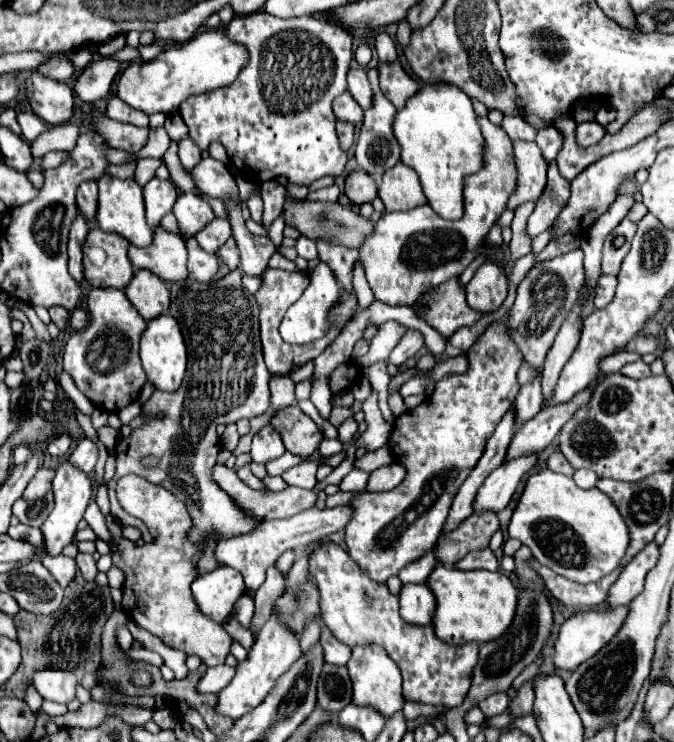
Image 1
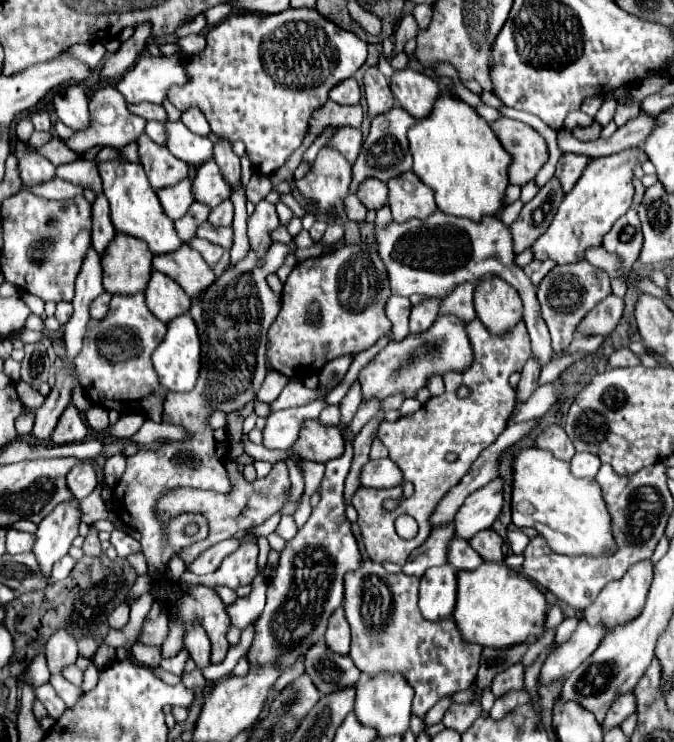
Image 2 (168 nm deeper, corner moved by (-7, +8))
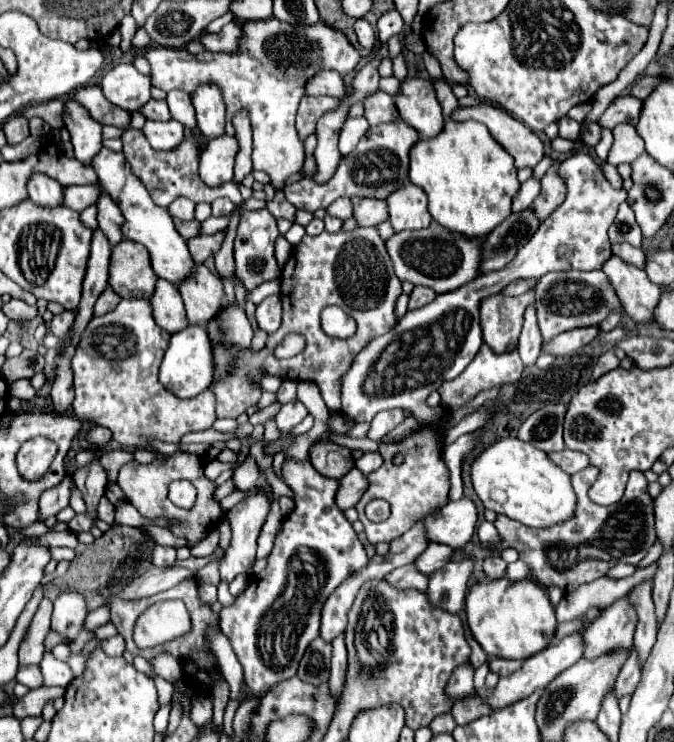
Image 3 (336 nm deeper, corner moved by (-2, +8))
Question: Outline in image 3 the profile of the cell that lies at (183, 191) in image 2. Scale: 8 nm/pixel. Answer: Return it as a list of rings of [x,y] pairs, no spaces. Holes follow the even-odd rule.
[[[178,198],[170,204],[168,212],[180,220],[194,220],[194,208],[196,208],[196,204],[190,202],[188,198]]]

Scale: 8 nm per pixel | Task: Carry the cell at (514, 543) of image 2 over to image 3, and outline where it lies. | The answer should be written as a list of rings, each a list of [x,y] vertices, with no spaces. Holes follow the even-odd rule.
[[[486,520],[478,526],[478,538],[480,538],[480,542],[482,542],[484,546],[488,546],[488,544],[498,544],[498,542],[500,542],[498,532],[496,532],[496,526],[494,526],[492,522],[486,522]]]

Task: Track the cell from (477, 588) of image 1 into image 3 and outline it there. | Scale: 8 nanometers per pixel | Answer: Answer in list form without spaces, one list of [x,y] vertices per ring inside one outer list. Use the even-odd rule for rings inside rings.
[[[508,578],[476,582],[466,596],[466,614],[472,636],[488,656],[526,660],[550,646],[556,634],[556,614],[546,588],[536,582],[512,582]]]

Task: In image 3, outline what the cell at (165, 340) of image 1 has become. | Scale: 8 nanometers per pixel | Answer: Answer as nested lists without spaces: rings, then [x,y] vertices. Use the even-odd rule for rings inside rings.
[[[188,326],[186,330],[172,334],[170,346],[164,354],[160,366],[160,382],[178,398],[196,398],[200,392],[208,390],[214,380],[214,356],[210,338],[204,326]]]

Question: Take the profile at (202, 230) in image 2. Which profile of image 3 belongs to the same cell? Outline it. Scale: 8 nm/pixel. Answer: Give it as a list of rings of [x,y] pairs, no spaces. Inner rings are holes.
[[[174,218],[174,224],[176,224],[176,230],[180,232],[180,236],[186,238],[186,240],[192,238],[192,236],[196,236],[198,230],[200,230],[200,222],[184,222],[184,220]]]

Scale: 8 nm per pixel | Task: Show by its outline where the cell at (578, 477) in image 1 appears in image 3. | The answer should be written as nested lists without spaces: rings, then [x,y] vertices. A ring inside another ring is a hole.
[[[564,448],[564,450],[558,452],[558,454],[548,454],[548,458],[550,458],[558,468],[562,468],[566,474],[570,474],[570,476],[576,474],[576,472],[580,472],[580,470],[584,470],[586,466],[590,466],[586,454],[576,452],[576,450],[568,450],[568,448]]]

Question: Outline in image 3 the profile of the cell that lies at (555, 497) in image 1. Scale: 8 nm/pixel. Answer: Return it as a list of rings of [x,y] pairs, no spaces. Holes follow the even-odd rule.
[[[502,438],[482,450],[470,464],[472,488],[482,500],[484,508],[518,520],[526,526],[552,526],[560,524],[574,514],[576,496],[570,476],[546,458],[546,452],[528,446],[518,438]]]

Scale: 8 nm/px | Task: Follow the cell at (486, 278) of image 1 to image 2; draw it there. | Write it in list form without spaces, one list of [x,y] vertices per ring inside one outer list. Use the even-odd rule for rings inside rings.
[[[497,276],[481,280],[475,288],[473,300],[479,320],[493,334],[507,332],[523,316],[523,302],[517,290]]]

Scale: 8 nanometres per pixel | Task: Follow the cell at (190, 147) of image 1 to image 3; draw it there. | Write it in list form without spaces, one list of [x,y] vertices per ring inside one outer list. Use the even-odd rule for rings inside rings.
[[[172,90],[166,96],[166,102],[170,106],[172,118],[178,120],[180,124],[184,124],[186,128],[194,130],[196,128],[196,118],[194,118],[194,106],[190,100],[190,94],[182,92],[182,90]]]

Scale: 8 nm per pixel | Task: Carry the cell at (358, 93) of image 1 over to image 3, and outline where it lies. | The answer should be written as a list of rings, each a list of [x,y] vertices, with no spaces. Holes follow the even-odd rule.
[[[376,92],[374,96],[366,98],[364,100],[364,108],[366,108],[366,114],[364,116],[370,122],[370,126],[394,122],[398,118],[394,98],[388,96],[388,94],[384,94],[384,92]]]

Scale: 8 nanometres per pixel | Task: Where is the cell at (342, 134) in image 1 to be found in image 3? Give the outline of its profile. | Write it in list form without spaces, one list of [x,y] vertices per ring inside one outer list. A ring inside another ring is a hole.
[[[304,96],[296,114],[296,128],[302,140],[306,140],[306,136],[314,134],[316,122],[318,118],[328,112],[330,108],[334,110],[338,104],[338,98],[330,98],[330,96]]]

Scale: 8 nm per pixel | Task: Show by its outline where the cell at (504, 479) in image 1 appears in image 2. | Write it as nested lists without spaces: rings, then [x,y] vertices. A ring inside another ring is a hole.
[[[495,478],[487,486],[475,490],[455,514],[455,530],[459,538],[469,540],[479,530],[491,528],[503,508],[503,480]]]

